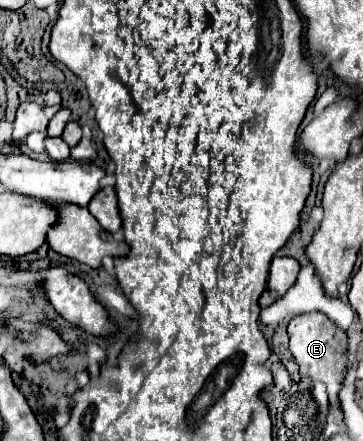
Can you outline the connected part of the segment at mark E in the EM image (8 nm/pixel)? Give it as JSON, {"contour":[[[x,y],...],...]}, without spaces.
{"contour":[[[312,311],[312,313],[302,313],[288,323],[288,337],[290,337],[290,351],[296,359],[296,363],[300,365],[300,369],[310,379],[326,383],[328,399],[330,399],[330,403],[336,403],[338,393],[340,393],[342,383],[344,383],[344,377],[340,375],[340,371],[346,369],[346,365],[338,359],[338,351],[342,349],[340,341],[344,337],[344,333],[338,331],[336,325],[332,325],[324,313]]]}

